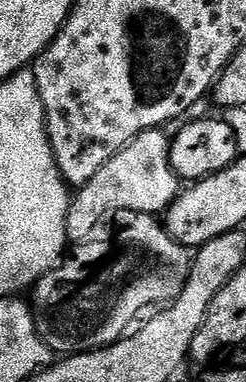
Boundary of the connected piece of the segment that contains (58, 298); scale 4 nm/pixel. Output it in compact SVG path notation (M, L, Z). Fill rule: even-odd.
M116 223L117 245L109 241L101 241L97 246L93 243L81 243L77 249L62 260L57 268L37 282L39 293L31 293L31 308L33 321L37 325L37 334L50 350L57 355L72 355L74 353L89 353L92 349L106 349L108 345L114 345L116 339L103 339L103 331L107 329L111 317L119 313L119 305L125 299L125 295L133 295L133 287L141 283L143 279L149 279L151 275L161 275L163 269L167 269L167 263L161 259L161 253L155 249L149 249L139 237L129 237L129 229L124 223Z

